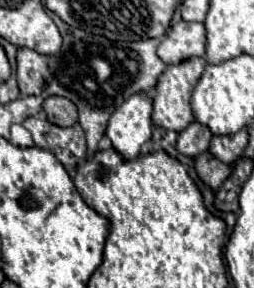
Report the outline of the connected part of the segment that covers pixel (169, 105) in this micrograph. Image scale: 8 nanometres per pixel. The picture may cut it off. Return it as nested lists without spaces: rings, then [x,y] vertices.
[[[189,58],[181,64],[169,66],[157,82],[157,94],[153,98],[153,122],[155,126],[181,132],[195,122],[191,110],[191,92],[205,70],[203,58]]]

